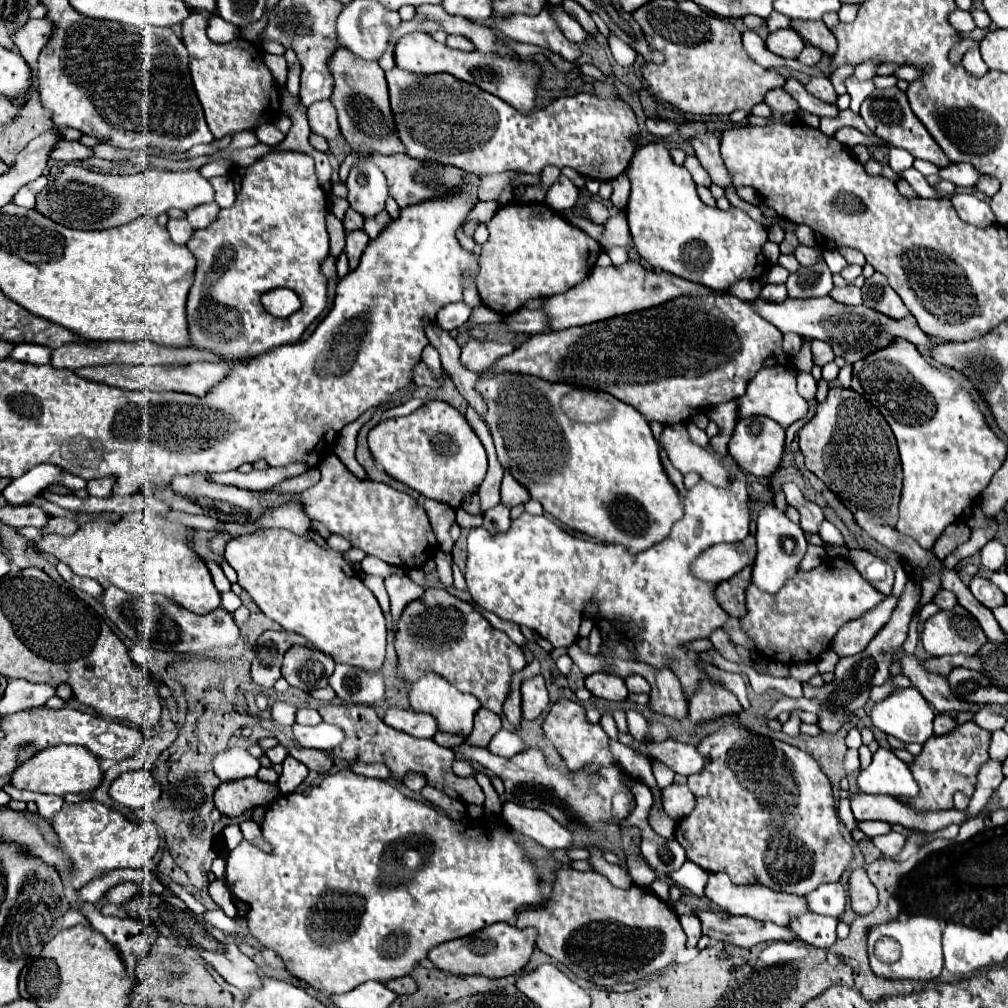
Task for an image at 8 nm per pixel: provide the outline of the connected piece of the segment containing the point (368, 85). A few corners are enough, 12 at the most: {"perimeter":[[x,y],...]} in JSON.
{"perimeter":[[339,45],[331,103],[347,143],[403,153],[385,73]]}

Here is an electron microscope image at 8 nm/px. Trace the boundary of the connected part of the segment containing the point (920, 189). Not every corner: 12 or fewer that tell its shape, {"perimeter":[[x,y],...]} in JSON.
{"perimeter":[[914,167],[900,175],[922,198],[939,199],[936,190]]}

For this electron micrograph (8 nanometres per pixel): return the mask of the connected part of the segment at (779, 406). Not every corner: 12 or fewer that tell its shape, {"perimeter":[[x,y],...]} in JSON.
{"perimeter":[[761,369],[739,399],[739,417],[765,415],[779,425],[805,417],[793,373]]}

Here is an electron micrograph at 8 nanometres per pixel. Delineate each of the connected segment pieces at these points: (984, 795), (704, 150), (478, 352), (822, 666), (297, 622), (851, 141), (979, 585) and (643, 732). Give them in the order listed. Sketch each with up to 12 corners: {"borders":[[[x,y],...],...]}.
{"borders":[[[987,761],[965,809],[973,819],[1003,781],[1001,763]],[[713,133],[691,137],[697,159],[711,181],[731,189],[733,179]],[[471,339],[461,349],[461,363],[483,373],[513,345]],[[827,649],[817,663],[819,673],[835,669],[835,653]],[[315,533],[231,539],[257,607],[337,663],[385,659],[385,615]],[[843,127],[834,134],[846,147],[871,147],[875,141],[852,128]],[[981,575],[969,583],[973,597],[989,609],[1005,605],[1005,595]],[[627,709],[629,733],[647,741],[647,721],[637,709]]]}

